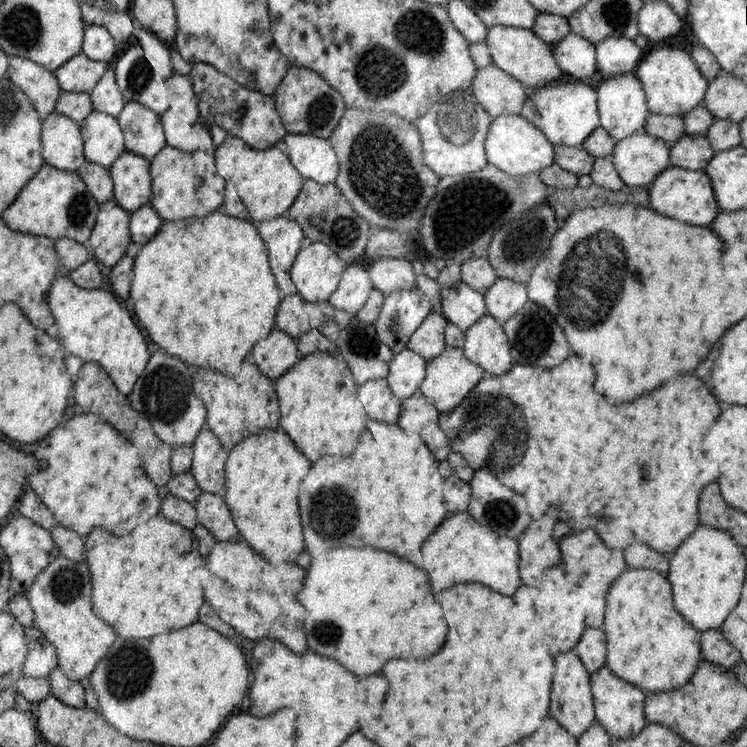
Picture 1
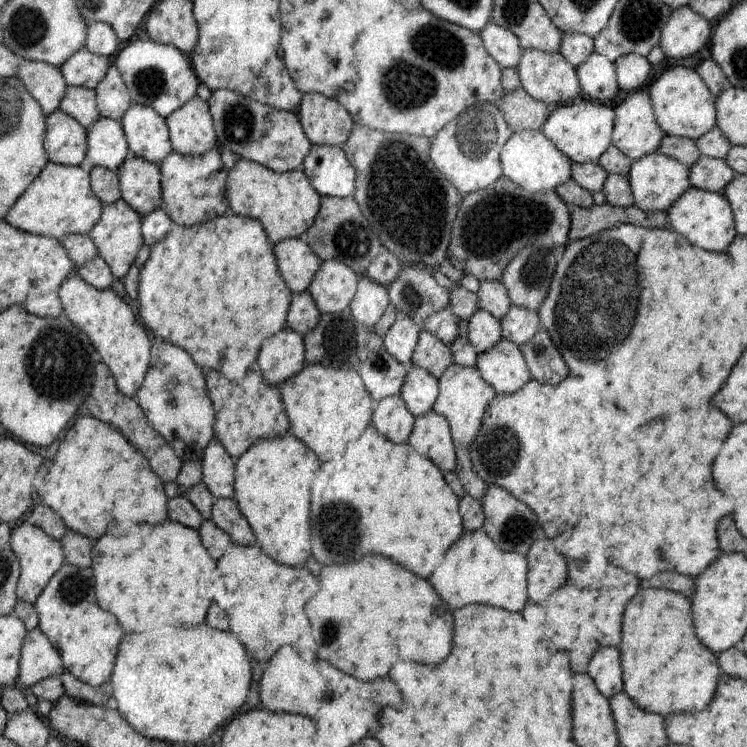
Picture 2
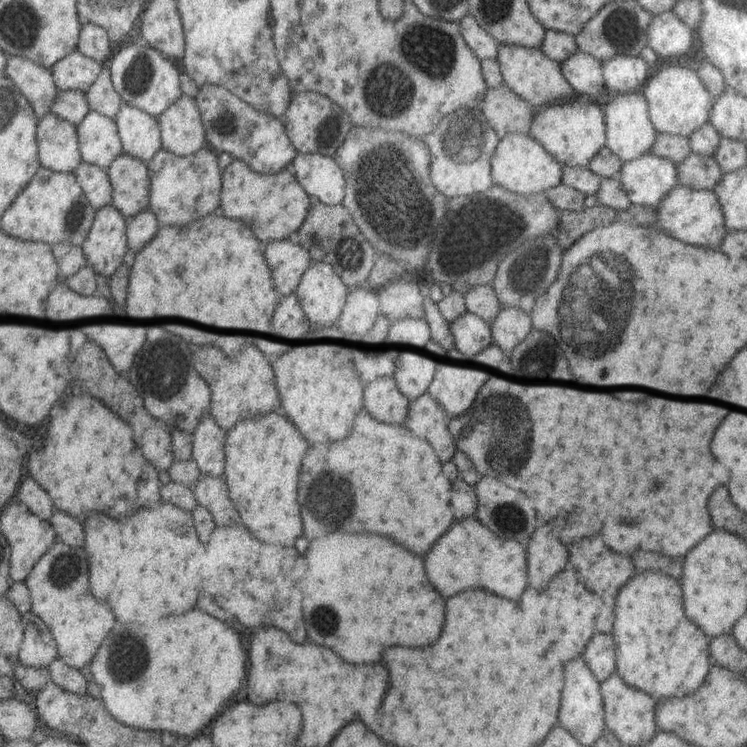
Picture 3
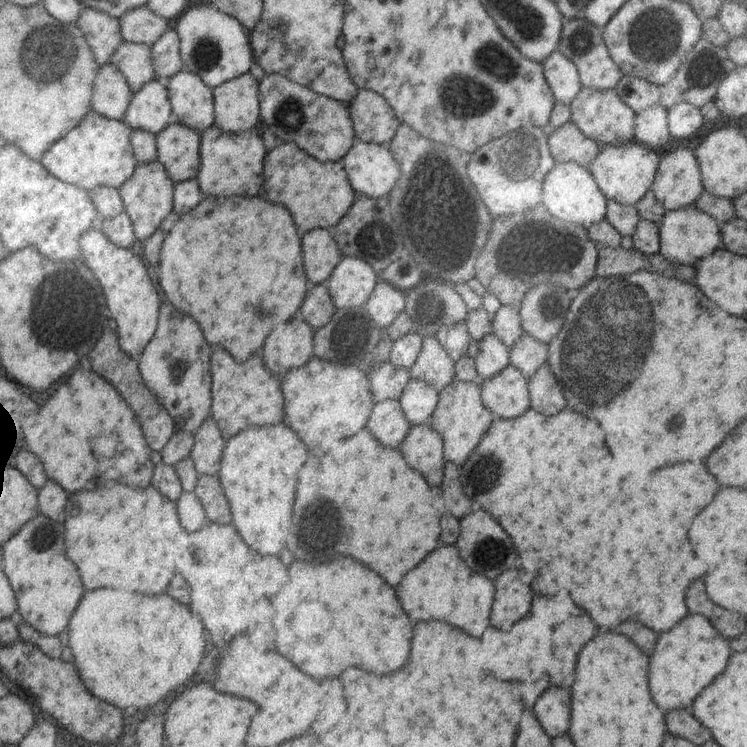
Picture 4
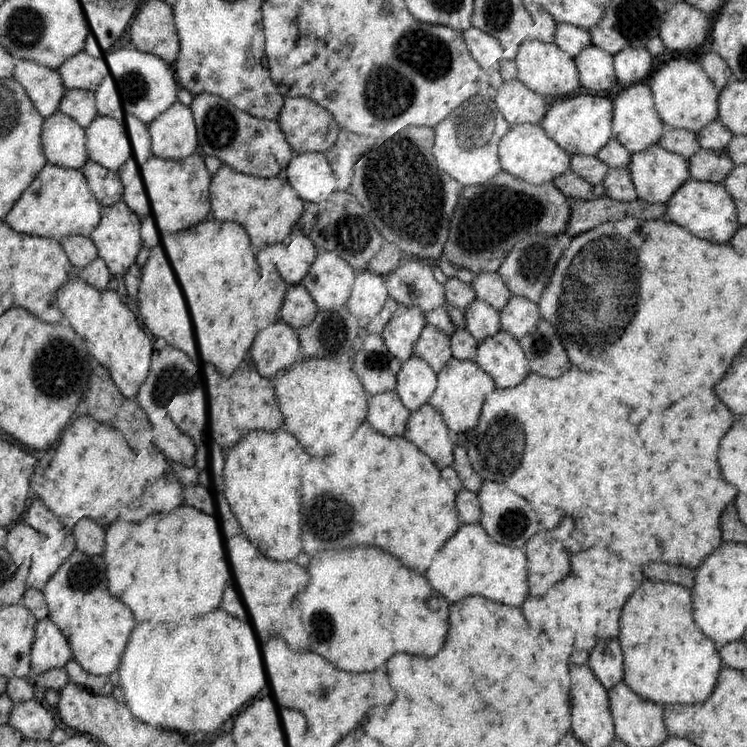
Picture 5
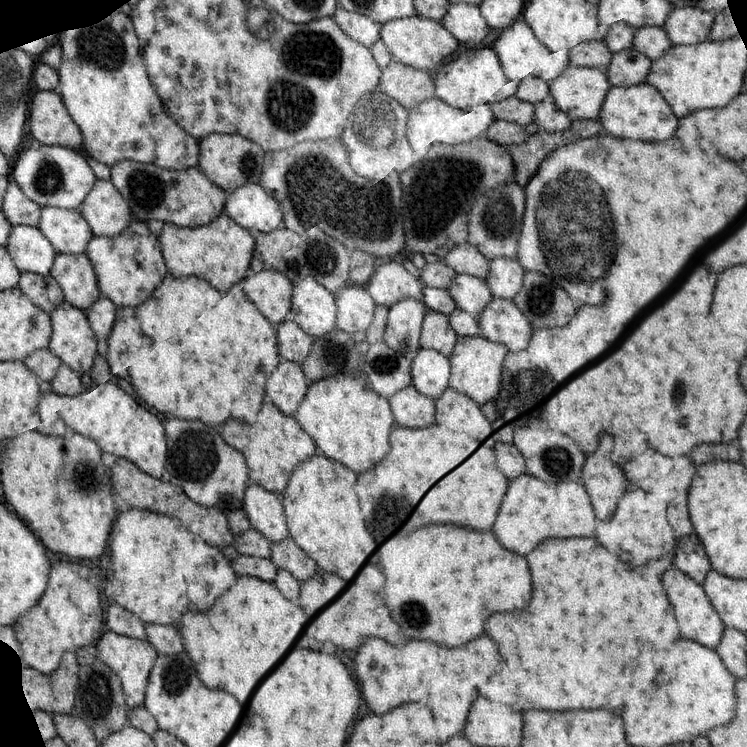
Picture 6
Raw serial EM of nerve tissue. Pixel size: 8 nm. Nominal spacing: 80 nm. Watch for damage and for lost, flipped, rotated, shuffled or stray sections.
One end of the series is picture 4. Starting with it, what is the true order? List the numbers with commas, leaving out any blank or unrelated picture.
4, 2, 5, 6, 3, 1

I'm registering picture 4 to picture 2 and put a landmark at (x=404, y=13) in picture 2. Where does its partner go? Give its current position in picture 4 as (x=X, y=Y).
(x=465, y=24)

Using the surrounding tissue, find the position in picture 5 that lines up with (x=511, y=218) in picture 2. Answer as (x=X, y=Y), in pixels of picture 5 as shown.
(x=513, y=213)

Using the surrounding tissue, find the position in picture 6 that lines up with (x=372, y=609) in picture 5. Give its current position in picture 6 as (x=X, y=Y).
(x=457, y=585)

